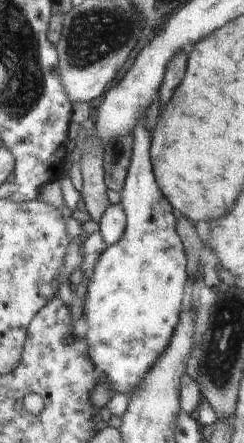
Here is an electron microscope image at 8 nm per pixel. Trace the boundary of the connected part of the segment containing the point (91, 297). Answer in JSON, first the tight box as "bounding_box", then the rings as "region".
{"bounding_box":[83,118,189,396],"region":[[[145,118],[140,121],[140,124],[132,130],[132,136],[134,137],[133,142],[133,153],[131,156],[131,163],[125,178],[125,183],[123,184],[123,189],[120,192],[121,203],[124,207],[127,223],[123,232],[123,235],[113,244],[108,245],[99,256],[99,259],[96,260],[95,266],[92,269],[90,283],[88,284],[87,294],[86,294],[86,303],[83,305],[84,316],[88,325],[88,331],[84,334],[84,339],[87,340],[88,344],[92,345],[92,354],[91,359],[95,364],[95,367],[98,367],[102,376],[108,376],[111,387],[118,392],[123,392],[128,396],[131,396],[135,386],[140,384],[140,381],[146,376],[146,372],[150,370],[150,366],[154,364],[158,355],[161,355],[164,352],[164,348],[168,344],[174,329],[179,321],[180,310],[182,310],[182,301],[184,300],[184,283],[189,279],[187,271],[187,260],[185,257],[185,250],[179,236],[176,236],[174,220],[174,212],[172,212],[172,207],[170,202],[160,202],[164,196],[160,192],[159,184],[156,184],[157,180],[154,180],[154,162],[151,160],[151,132],[145,126]]]}

